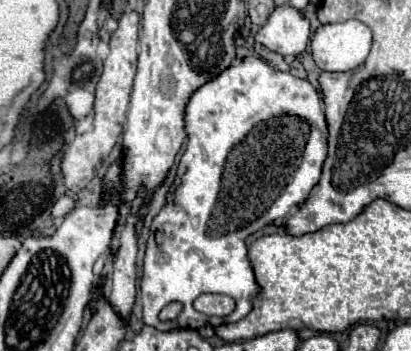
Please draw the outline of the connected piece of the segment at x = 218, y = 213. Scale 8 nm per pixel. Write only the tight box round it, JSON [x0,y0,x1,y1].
[141,56,327,332]

